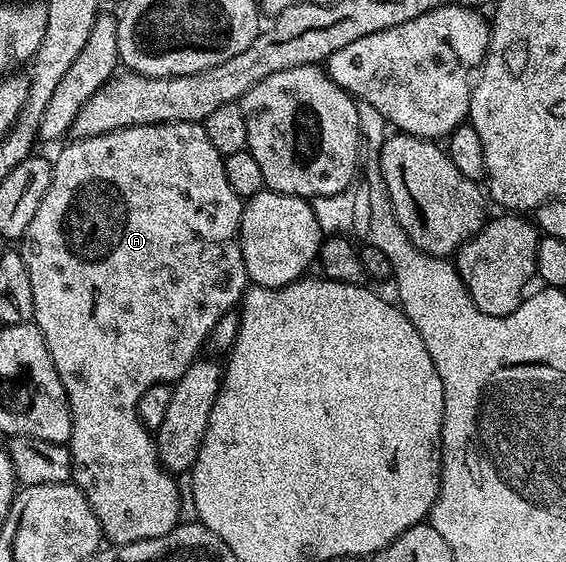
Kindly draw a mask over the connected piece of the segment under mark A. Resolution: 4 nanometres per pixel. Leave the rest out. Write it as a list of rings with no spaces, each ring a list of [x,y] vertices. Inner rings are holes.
[[[148,123],[108,131],[105,135],[96,135],[90,139],[74,138],[72,142],[58,153],[57,159],[52,160],[51,185],[43,201],[39,201],[39,210],[35,212],[35,217],[31,217],[31,225],[27,225],[19,240],[19,250],[31,277],[32,322],[36,323],[47,341],[51,361],[55,361],[59,381],[63,381],[63,389],[67,393],[69,412],[73,418],[71,437],[67,444],[73,458],[72,482],[76,483],[78,489],[87,497],[101,526],[102,536],[110,544],[147,541],[151,537],[163,537],[163,533],[171,533],[171,529],[177,526],[182,518],[181,491],[173,480],[176,478],[162,467],[154,436],[139,417],[139,397],[143,397],[143,393],[147,393],[151,385],[172,384],[179,377],[183,377],[194,359],[202,354],[201,346],[204,345],[205,338],[216,329],[217,322],[232,307],[234,310],[240,304],[247,290],[241,248],[243,200],[227,182],[224,158],[219,149],[211,145],[211,137],[207,137],[201,123]]]

